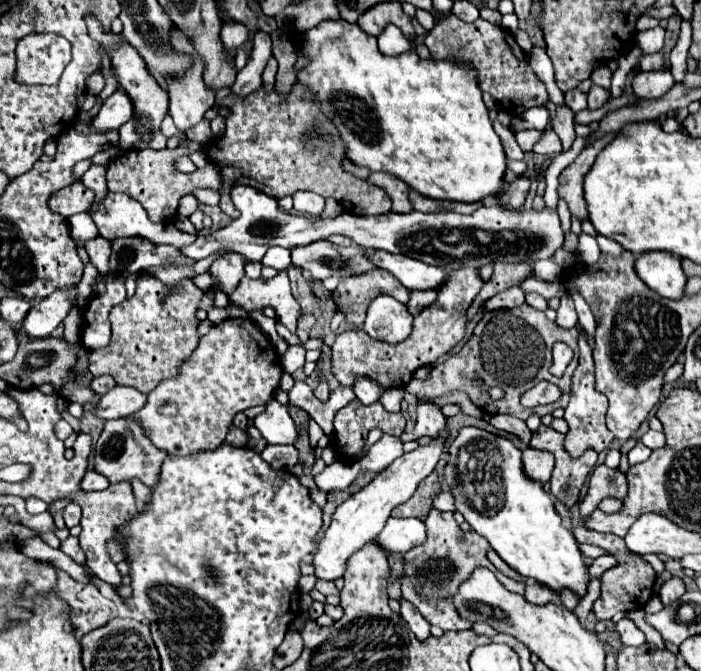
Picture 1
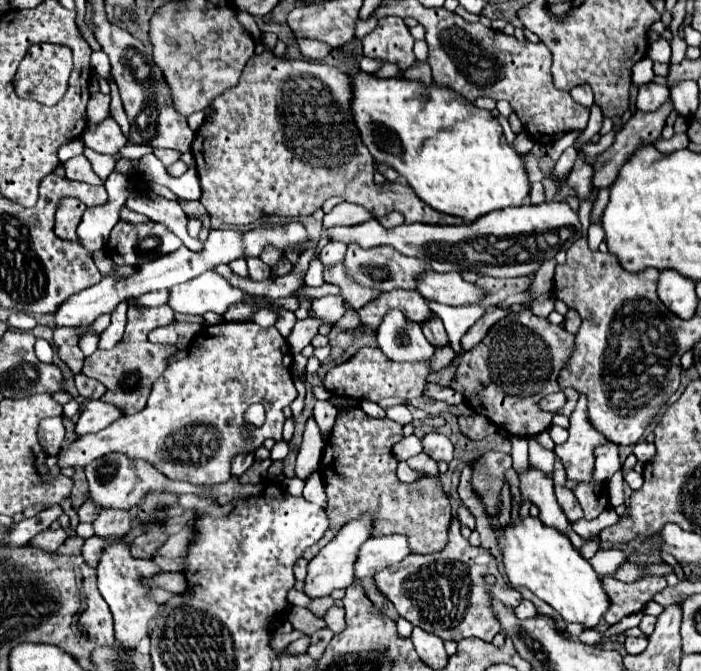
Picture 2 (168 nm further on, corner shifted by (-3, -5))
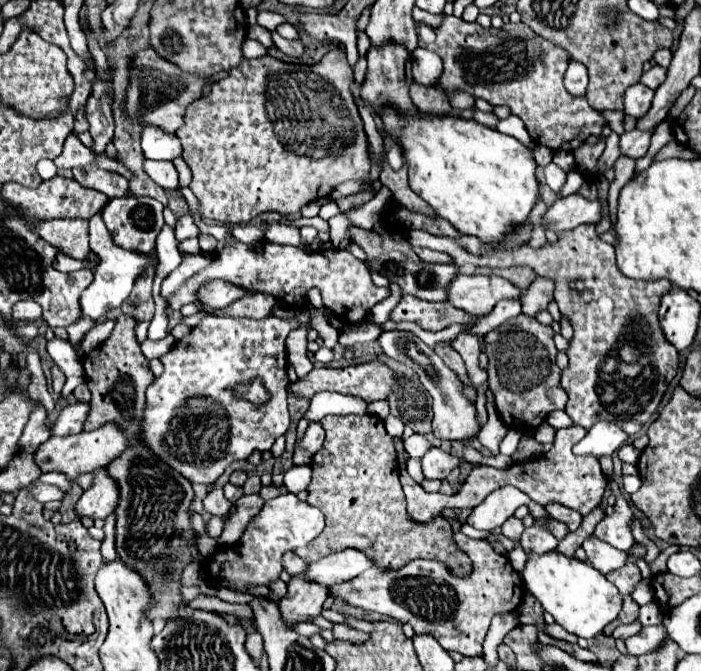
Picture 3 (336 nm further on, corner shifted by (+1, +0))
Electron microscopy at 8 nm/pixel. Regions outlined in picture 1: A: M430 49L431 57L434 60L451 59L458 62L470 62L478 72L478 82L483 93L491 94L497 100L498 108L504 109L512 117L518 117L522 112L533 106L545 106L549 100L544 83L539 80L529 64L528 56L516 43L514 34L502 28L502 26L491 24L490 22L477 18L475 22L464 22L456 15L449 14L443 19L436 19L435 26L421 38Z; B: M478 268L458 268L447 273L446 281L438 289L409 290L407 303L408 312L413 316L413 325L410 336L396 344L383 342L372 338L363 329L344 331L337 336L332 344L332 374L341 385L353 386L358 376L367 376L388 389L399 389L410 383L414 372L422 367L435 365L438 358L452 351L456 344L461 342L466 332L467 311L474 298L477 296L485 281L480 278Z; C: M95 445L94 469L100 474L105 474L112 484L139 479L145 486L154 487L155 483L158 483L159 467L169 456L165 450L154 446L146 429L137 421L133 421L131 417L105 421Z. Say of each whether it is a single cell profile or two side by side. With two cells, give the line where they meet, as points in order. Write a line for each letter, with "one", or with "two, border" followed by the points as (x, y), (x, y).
A: one
B: two, border (437, 289), (434, 300), (413, 316)
C: one

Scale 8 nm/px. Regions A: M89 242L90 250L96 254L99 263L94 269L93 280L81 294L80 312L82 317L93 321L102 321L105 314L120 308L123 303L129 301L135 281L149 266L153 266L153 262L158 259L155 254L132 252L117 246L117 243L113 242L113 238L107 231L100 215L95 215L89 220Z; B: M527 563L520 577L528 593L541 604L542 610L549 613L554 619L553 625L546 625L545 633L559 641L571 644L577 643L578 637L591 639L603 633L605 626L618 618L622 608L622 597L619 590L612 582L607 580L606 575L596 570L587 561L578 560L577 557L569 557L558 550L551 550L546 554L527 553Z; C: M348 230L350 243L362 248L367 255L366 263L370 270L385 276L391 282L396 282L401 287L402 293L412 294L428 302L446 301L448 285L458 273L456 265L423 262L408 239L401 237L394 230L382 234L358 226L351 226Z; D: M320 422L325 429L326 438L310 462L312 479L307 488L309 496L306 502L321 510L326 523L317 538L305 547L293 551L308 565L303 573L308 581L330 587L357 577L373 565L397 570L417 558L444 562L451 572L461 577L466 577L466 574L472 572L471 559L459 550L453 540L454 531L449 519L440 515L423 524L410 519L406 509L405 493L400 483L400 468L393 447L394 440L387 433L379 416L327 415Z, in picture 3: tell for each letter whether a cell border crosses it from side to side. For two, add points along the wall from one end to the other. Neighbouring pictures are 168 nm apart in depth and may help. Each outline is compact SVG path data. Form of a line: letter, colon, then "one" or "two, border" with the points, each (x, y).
A: one
B: two, border (555, 623), (567, 630), (578, 636)
C: one
D: two, border (374, 564), (360, 549), (347, 547), (313, 560), (308, 565)

